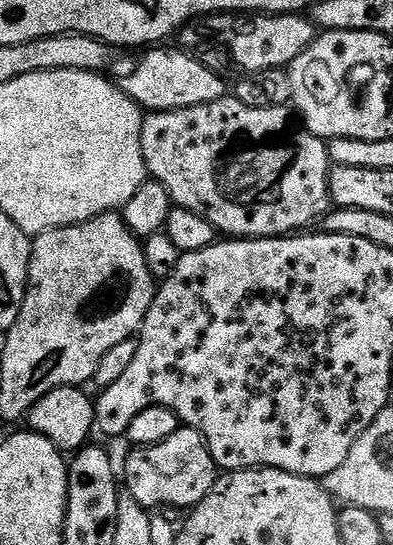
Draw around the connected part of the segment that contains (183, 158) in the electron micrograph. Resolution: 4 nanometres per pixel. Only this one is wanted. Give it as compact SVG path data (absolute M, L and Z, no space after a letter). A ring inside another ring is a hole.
M223 97L195 107L185 107L175 111L155 111L147 114L142 120L142 156L146 162L146 170L151 180L162 183L164 189L170 194L173 206L183 207L196 217L204 217L214 227L215 232L223 236L236 239L276 239L290 237L303 229L319 222L331 210L330 202L330 168L332 166L330 155L326 151L326 143L316 138L313 133L303 129L297 122L290 123L292 111L289 106L284 107L261 107L252 109L252 105L244 105L233 97Z

